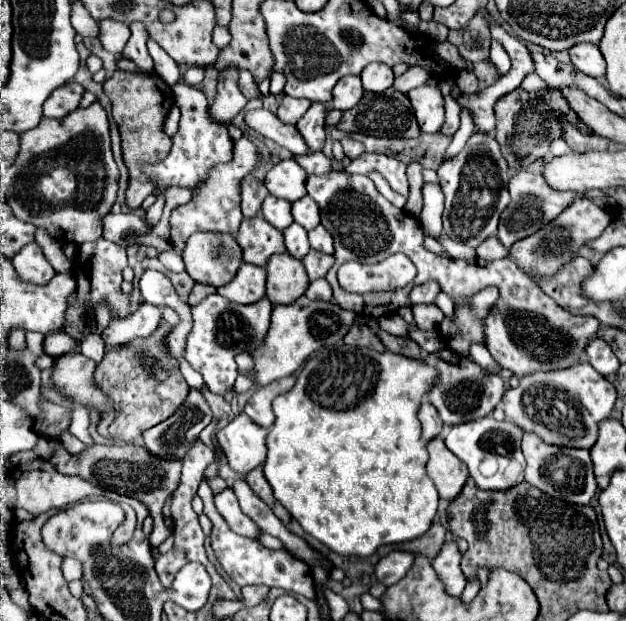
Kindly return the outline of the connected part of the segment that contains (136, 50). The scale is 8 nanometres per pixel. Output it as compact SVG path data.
M132 23L132 25L130 25L130 31L132 31L132 37L130 37L128 45L124 47L122 55L124 55L126 59L134 61L142 71L152 73L152 57L148 55L148 49L146 49L148 33L146 33L144 25L140 25L140 23Z

